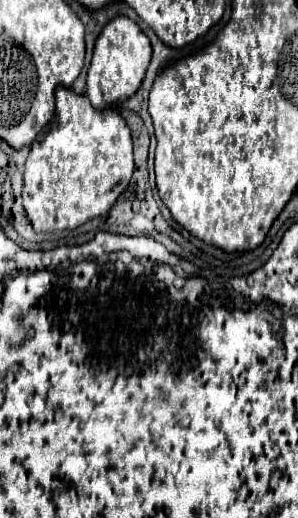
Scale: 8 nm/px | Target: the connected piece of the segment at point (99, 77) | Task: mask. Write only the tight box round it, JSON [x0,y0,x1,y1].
[87,16,151,110]

